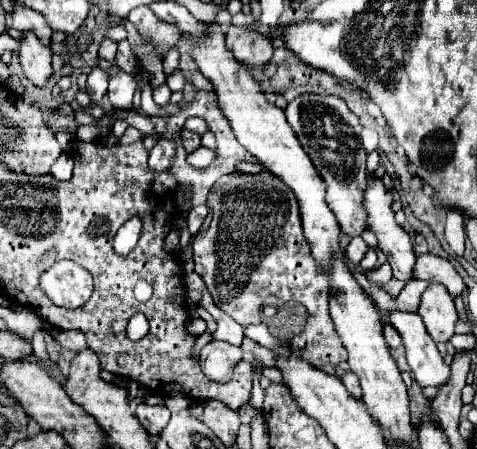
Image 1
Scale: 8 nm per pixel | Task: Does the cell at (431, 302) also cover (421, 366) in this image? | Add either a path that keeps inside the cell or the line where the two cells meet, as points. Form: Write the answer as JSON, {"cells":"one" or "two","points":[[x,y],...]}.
{"cells":"two","points":[[417,312],[424,320],[427,332],[430,333],[432,339],[436,342]]}

